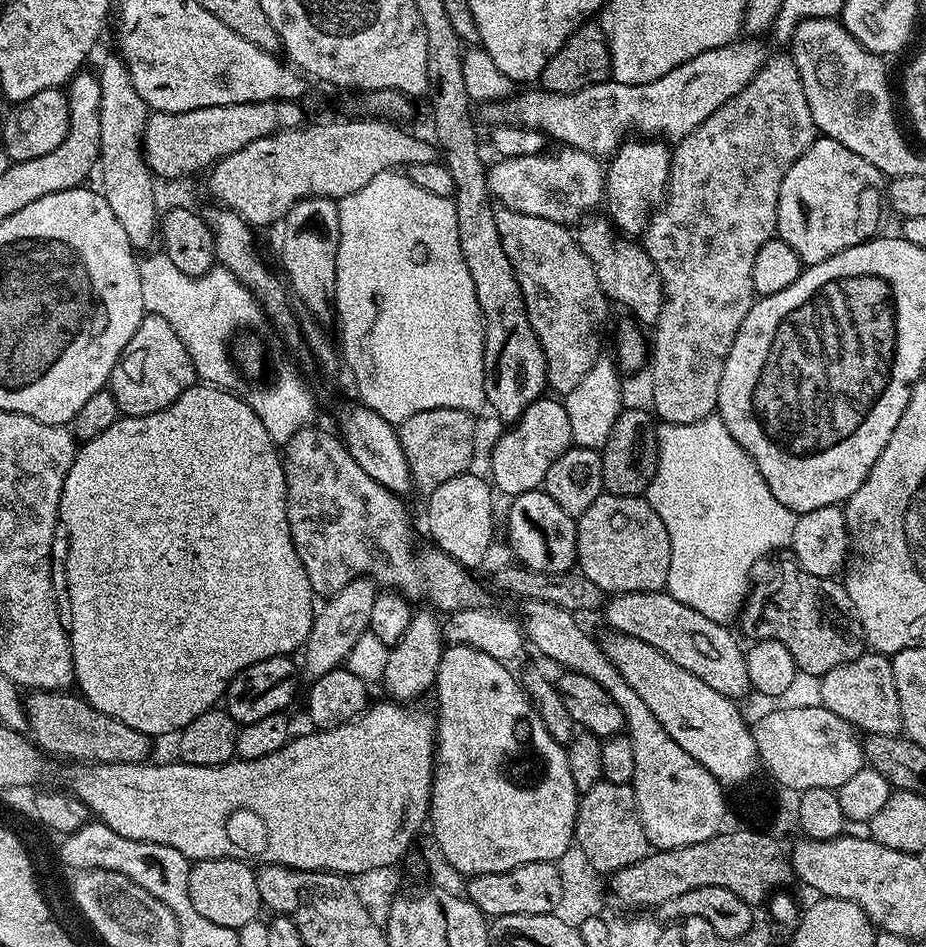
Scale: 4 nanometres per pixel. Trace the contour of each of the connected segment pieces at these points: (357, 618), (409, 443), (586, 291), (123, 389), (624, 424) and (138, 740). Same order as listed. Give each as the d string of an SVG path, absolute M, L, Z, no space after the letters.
M371 579L352 580L341 592L327 597L325 604L328 605L313 615L312 629L302 649L302 672L308 675L309 681L316 680L322 674L330 674L347 661L354 642L358 642L358 638L362 638L362 634L368 631L370 609L374 606L377 591L377 585Z
M457 408L422 410L406 418L398 426L402 454L410 464L410 474L415 491L421 494L432 492L442 482L462 475L473 467L472 455L476 452L476 419L470 412Z
M503 206L496 208L494 222L498 226L498 235L502 237L502 250L506 250L510 266L514 266L518 286L522 286L530 326L534 326L542 354L546 354L548 388L559 392L556 394L568 393L589 373L595 360L602 354L600 335L608 320L610 301L598 282L596 267L590 262L590 258L586 258L569 225L550 222L550 218L534 218L530 214L522 214Z
M145 315L144 320L134 330L134 338L122 350L112 371L110 391L125 416L145 416L154 414L178 398L190 385L197 383L194 362L182 346L182 338L174 334L174 326L161 316Z
M625 407L606 440L599 449L602 464L603 491L619 496L644 496L656 473L658 420L647 407Z
M32 690L24 696L28 732L37 748L49 757L61 756L80 764L143 764L152 752L153 737L102 714L79 694L71 691L41 692Z

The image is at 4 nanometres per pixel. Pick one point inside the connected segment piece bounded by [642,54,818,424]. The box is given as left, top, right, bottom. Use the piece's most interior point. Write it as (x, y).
(721, 206)

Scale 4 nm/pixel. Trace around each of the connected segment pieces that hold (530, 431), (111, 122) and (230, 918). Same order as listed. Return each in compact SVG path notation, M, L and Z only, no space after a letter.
M548 399L535 400L511 426L505 427L508 429L497 438L496 445L492 448L492 476L490 475L497 493L505 492L508 498L515 498L527 492L537 491L543 485L550 466L573 447L570 420L563 403L559 399L556 399L557 401Z
M112 54L104 60L104 65L98 68L100 85L102 86L102 142L100 143L100 157L94 166L91 179L96 180L94 191L106 198L110 210L114 210L114 218L126 230L126 238L130 238L133 248L143 250L152 244L152 239L158 236L158 212L156 216L156 184L152 171L148 168L148 161L144 158L144 131L150 115L148 103L134 90L134 82L130 82L130 70L125 66L119 55Z
M197 860L190 867L190 902L198 914L218 922L218 926L239 929L261 915L256 872L251 863L242 860Z

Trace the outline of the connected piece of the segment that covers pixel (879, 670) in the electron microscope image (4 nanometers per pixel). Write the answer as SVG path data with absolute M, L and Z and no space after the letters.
M869 651L854 658L854 662L846 662L834 666L826 675L819 677L819 703L838 718L842 718L861 733L897 735L901 731L900 703L898 690L894 686L892 661L887 655Z

